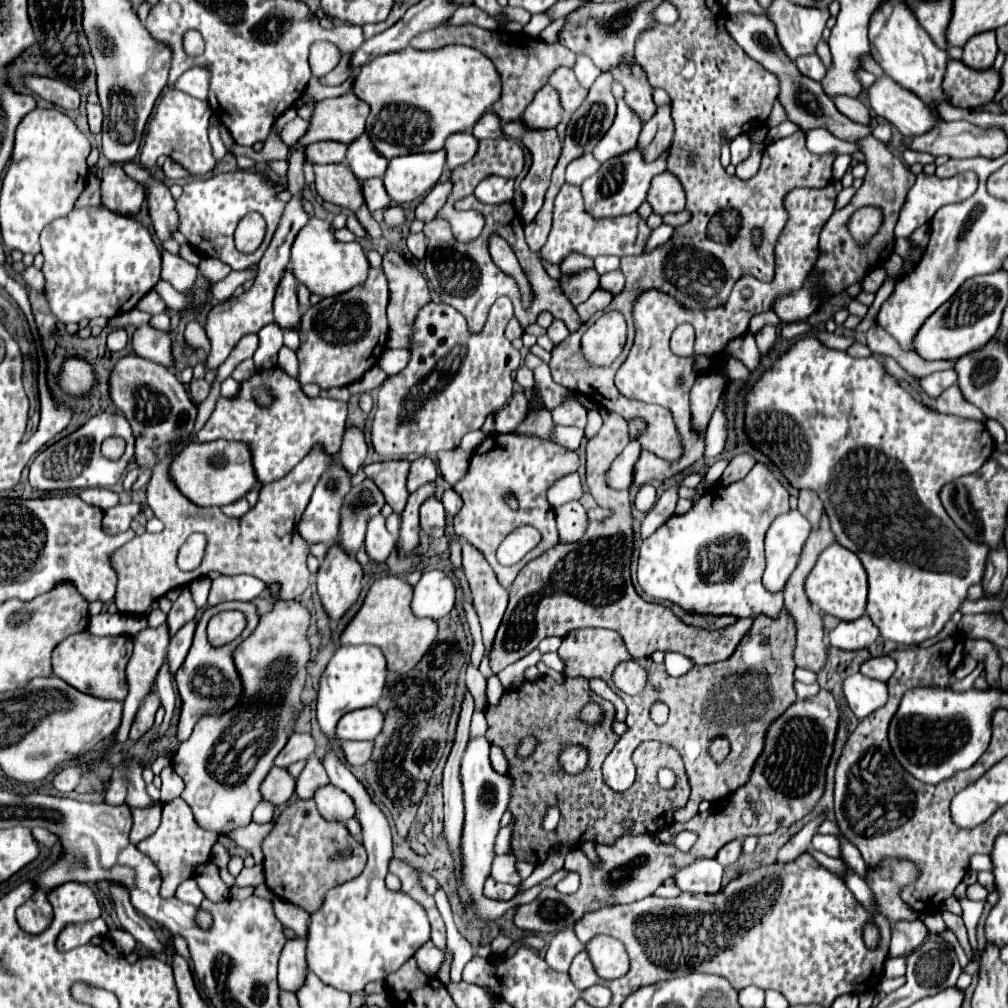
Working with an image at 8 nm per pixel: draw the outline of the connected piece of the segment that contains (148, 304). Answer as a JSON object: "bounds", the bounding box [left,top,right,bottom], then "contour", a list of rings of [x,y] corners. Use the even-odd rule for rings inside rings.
{"bounds":[137,289,167,313],"contour":[[[153,289],[153,291],[149,291],[149,295],[145,295],[141,299],[141,303],[137,303],[137,309],[145,311],[145,313],[165,313],[167,311],[167,305],[161,299],[161,295]]]}

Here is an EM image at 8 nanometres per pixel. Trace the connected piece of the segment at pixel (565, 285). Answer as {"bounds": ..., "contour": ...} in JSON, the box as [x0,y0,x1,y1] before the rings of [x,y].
{"bounds":[559,267,599,305],"contour":[[[595,267],[583,269],[583,271],[575,273],[575,275],[561,273],[559,283],[561,283],[561,289],[563,289],[565,297],[573,305],[579,305],[579,303],[583,303],[599,287],[599,273],[595,271]]]}

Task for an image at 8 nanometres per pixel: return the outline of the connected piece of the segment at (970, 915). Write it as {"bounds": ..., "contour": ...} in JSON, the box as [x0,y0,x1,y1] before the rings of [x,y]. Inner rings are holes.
{"bounds":[960,899,985,959],"contour":[[[965,899],[960,901],[960,904],[962,908],[962,919],[967,929],[969,943],[975,951],[977,959],[981,959],[983,953],[985,953],[985,949],[979,947],[977,944],[976,927],[982,914],[985,901],[972,901]]]}

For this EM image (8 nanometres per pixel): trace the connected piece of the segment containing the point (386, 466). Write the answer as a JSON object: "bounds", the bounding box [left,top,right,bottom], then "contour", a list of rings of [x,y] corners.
{"bounds":[363,461,411,517],"contour":[[[379,461],[363,469],[367,479],[371,479],[381,489],[381,493],[385,495],[385,501],[399,517],[409,497],[409,491],[407,491],[409,465],[411,465],[409,461]]]}

